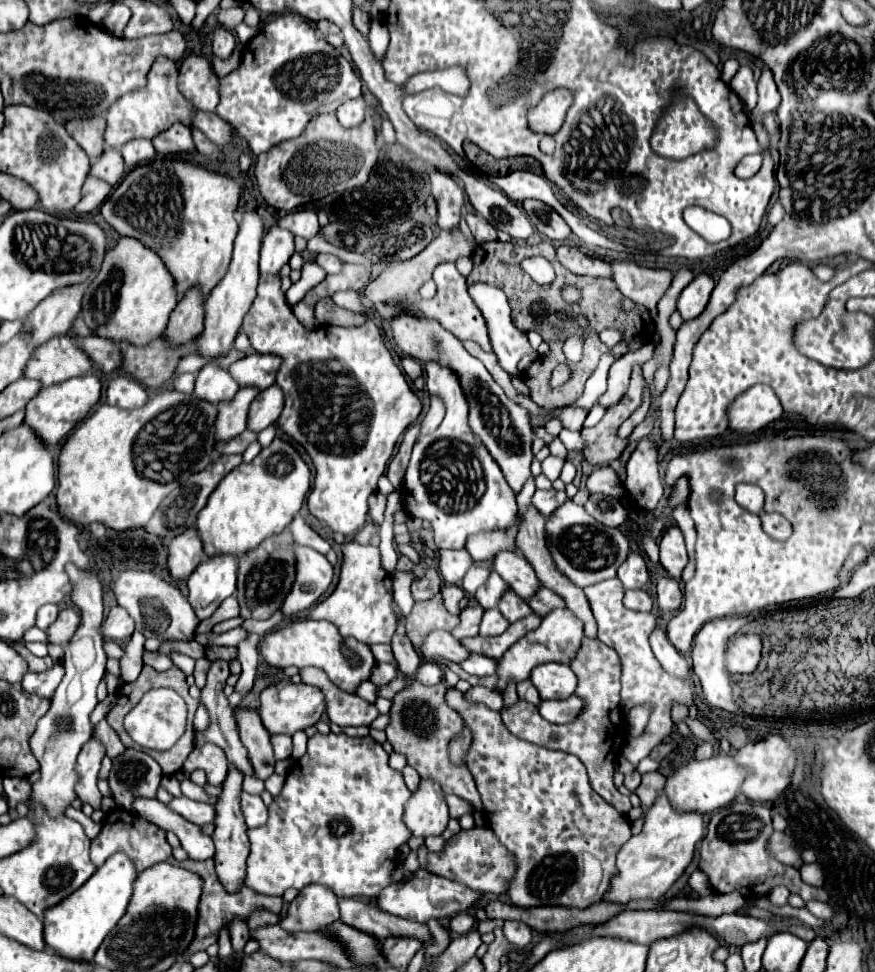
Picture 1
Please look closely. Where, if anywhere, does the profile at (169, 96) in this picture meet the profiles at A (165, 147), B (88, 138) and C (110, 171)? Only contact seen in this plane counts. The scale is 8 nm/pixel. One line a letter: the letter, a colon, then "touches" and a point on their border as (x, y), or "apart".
A: touches (170, 127)
B: touches (104, 131)
C: touches (111, 147)

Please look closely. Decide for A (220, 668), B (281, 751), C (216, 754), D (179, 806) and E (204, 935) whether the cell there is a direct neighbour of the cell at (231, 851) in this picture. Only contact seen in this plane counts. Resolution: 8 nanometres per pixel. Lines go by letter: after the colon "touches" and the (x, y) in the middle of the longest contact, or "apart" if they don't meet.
A: touches (237, 769)
B: apart
C: touches (226, 775)
D: touches (216, 815)
E: touches (221, 882)

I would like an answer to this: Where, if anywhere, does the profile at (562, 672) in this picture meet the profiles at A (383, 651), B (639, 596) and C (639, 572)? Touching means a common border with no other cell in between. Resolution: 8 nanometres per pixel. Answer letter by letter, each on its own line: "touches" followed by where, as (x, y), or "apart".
A: apart
B: apart
C: apart

